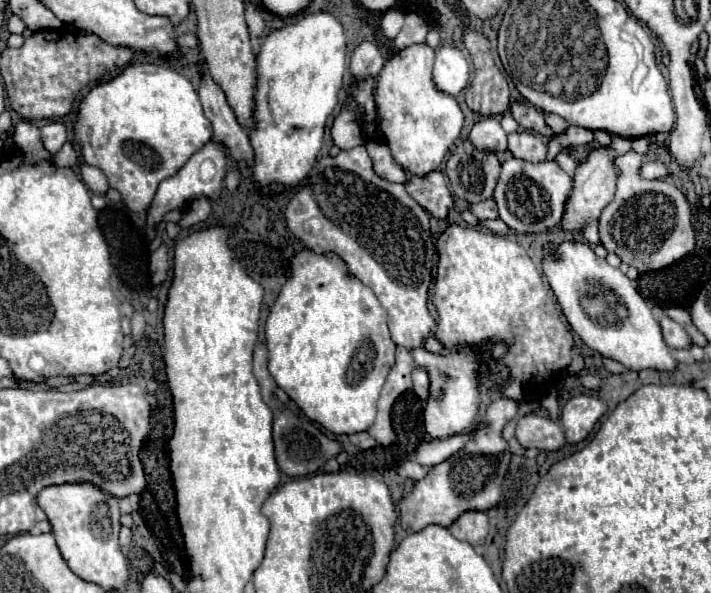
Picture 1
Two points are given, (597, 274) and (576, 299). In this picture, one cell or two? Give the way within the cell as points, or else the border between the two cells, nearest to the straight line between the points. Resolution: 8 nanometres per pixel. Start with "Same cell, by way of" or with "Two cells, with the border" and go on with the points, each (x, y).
Same cell, by way of (571, 276)

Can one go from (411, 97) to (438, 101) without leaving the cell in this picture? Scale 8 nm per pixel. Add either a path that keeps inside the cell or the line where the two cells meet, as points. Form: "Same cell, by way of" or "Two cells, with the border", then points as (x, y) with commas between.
Same cell, by way of (425, 98)

